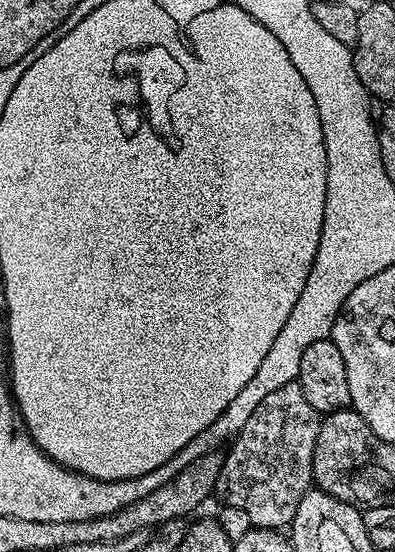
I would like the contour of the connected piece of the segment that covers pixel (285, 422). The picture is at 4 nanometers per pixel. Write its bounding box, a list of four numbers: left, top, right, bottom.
[216,381,322,531]

